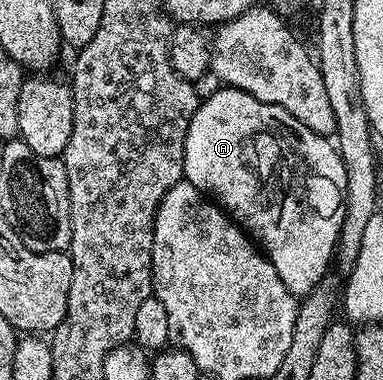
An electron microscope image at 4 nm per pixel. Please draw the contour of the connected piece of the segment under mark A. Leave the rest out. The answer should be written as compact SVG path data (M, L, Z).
M221 87L216 94L203 100L199 104L196 115L192 115L192 123L188 125L188 135L184 139L184 171L182 175L188 183L192 183L192 187L196 187L207 197L217 202L228 214L230 220L239 229L249 234L254 244L265 253L266 258L272 263L272 267L276 267L276 275L280 275L284 287L288 287L288 291L294 297L299 299L307 297L331 272L332 262L335 260L338 248L340 227L344 223L344 215L346 214L346 172L344 171L344 163L337 151L335 142L330 137L322 137L316 131L304 127L304 123L300 123L300 119L288 115L288 111L284 111L284 107L264 103L260 99L248 95L243 89Z

